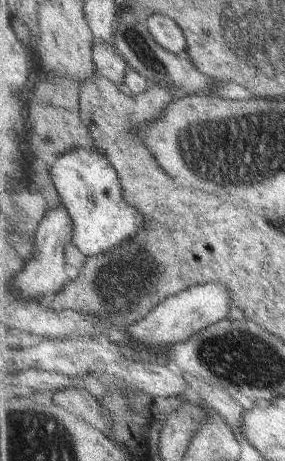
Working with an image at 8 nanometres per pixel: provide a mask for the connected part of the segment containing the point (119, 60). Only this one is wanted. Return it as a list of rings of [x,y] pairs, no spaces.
[[[98,41],[93,46],[93,59],[96,70],[106,75],[110,82],[120,84],[125,82],[130,69],[128,61],[118,51],[113,41]]]

